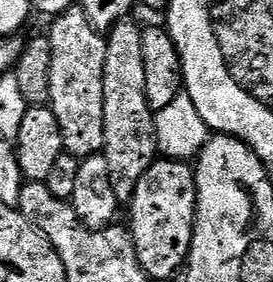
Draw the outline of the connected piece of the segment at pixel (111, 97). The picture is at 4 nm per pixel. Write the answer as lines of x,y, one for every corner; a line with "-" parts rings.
130,21
118,22
108,31
105,35
106,51
104,52
104,144
101,154
106,158
108,180
112,180
112,192
122,204
129,203
130,197
136,192
136,184
140,184
140,176
148,172
148,168
160,154
156,118
150,109
144,88
143,27

